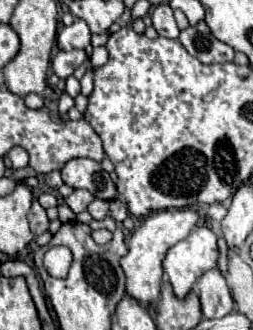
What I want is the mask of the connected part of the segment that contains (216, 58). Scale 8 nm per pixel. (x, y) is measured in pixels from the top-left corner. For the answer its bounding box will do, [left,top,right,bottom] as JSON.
[180,21,234,63]

